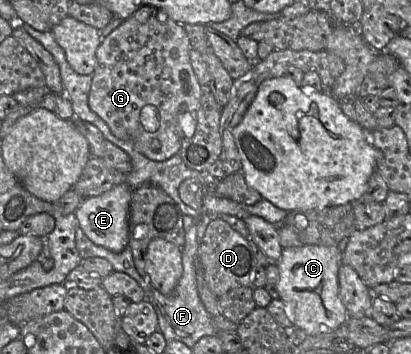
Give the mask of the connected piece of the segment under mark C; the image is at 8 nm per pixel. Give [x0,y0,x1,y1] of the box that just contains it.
[277,244,349,334]

